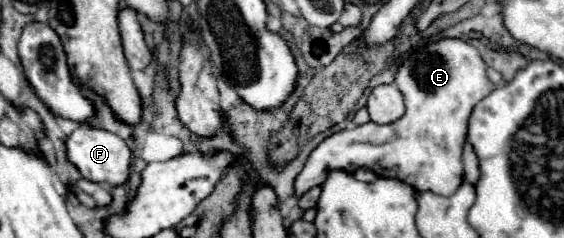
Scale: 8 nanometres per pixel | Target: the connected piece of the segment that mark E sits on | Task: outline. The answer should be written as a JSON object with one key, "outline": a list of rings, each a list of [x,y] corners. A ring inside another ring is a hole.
{"outline":[[[441,38],[437,42],[419,46],[409,52],[409,56],[401,60],[397,74],[395,74],[395,84],[401,90],[405,98],[405,114],[391,122],[391,124],[361,124],[355,128],[347,128],[341,132],[335,132],[327,136],[307,158],[303,170],[295,178],[295,196],[301,198],[309,188],[321,186],[323,178],[327,176],[327,170],[347,170],[355,172],[357,168],[369,168],[381,178],[397,178],[401,182],[407,182],[415,190],[431,190],[435,194],[453,194],[459,184],[463,182],[463,144],[467,138],[467,122],[477,106],[485,96],[489,96],[497,86],[487,78],[485,74],[487,64],[479,56],[477,48],[467,44],[461,38]]]}

